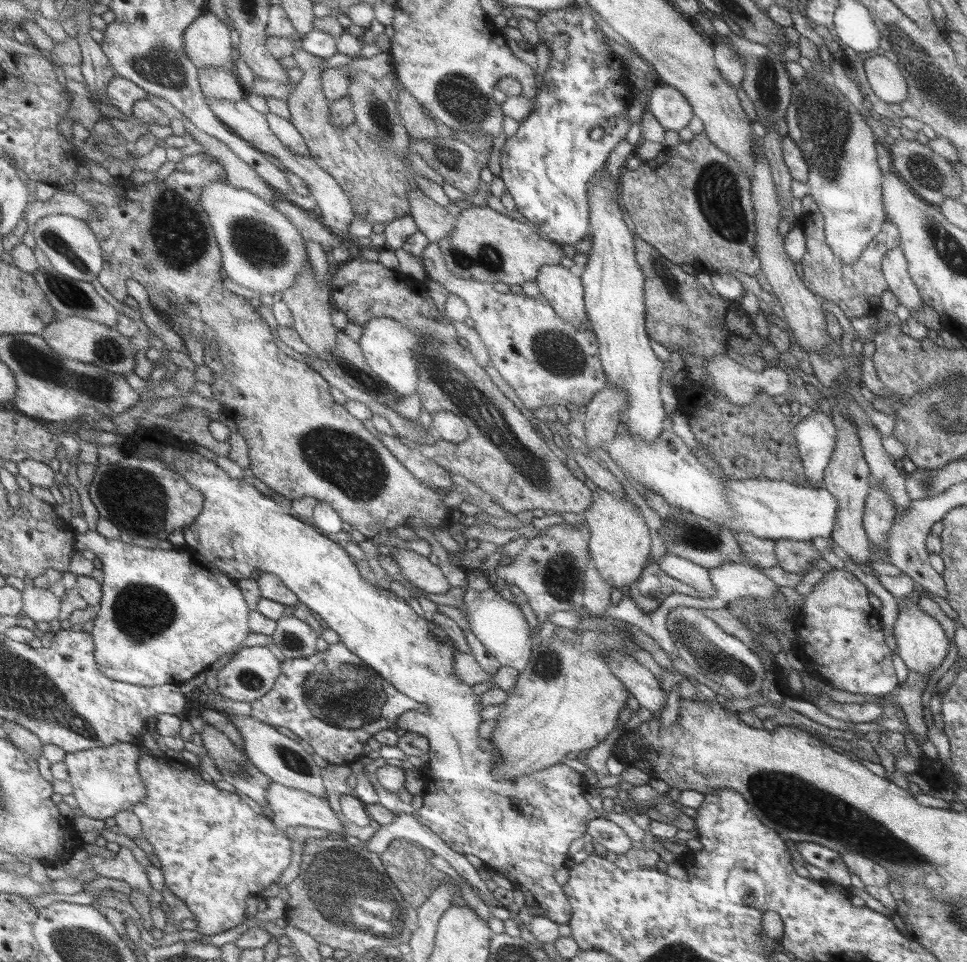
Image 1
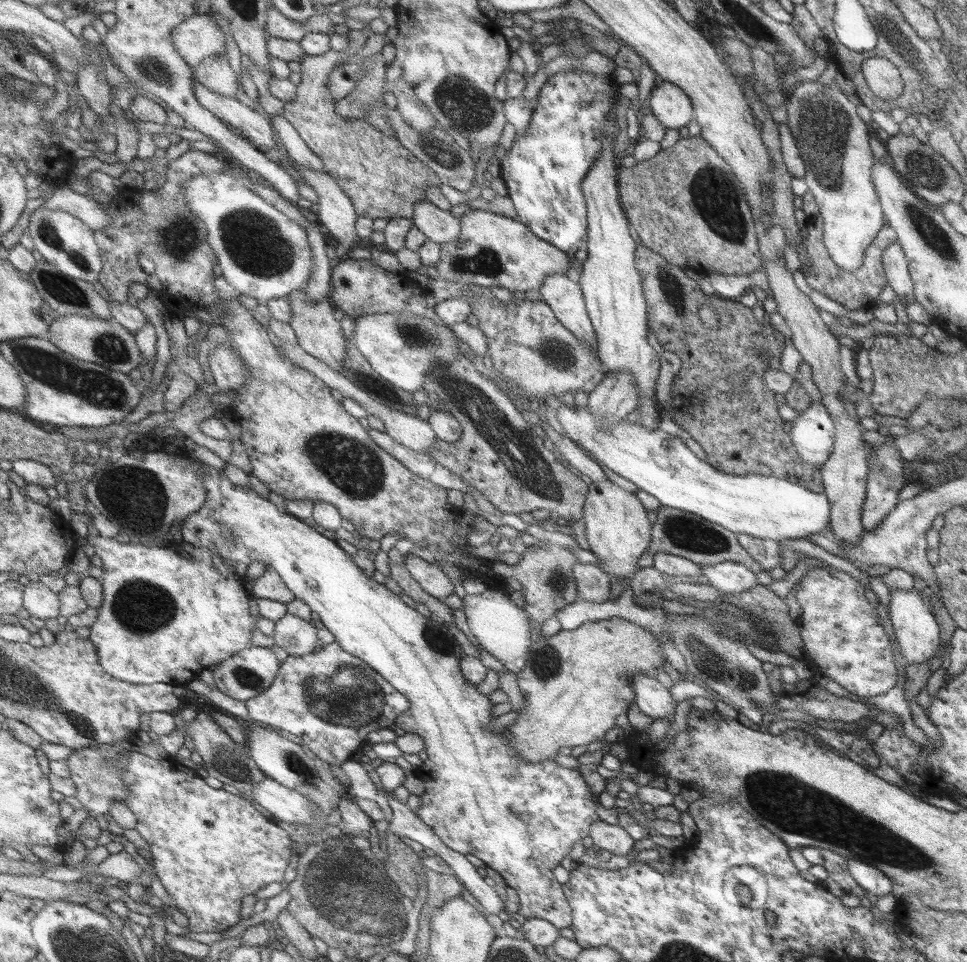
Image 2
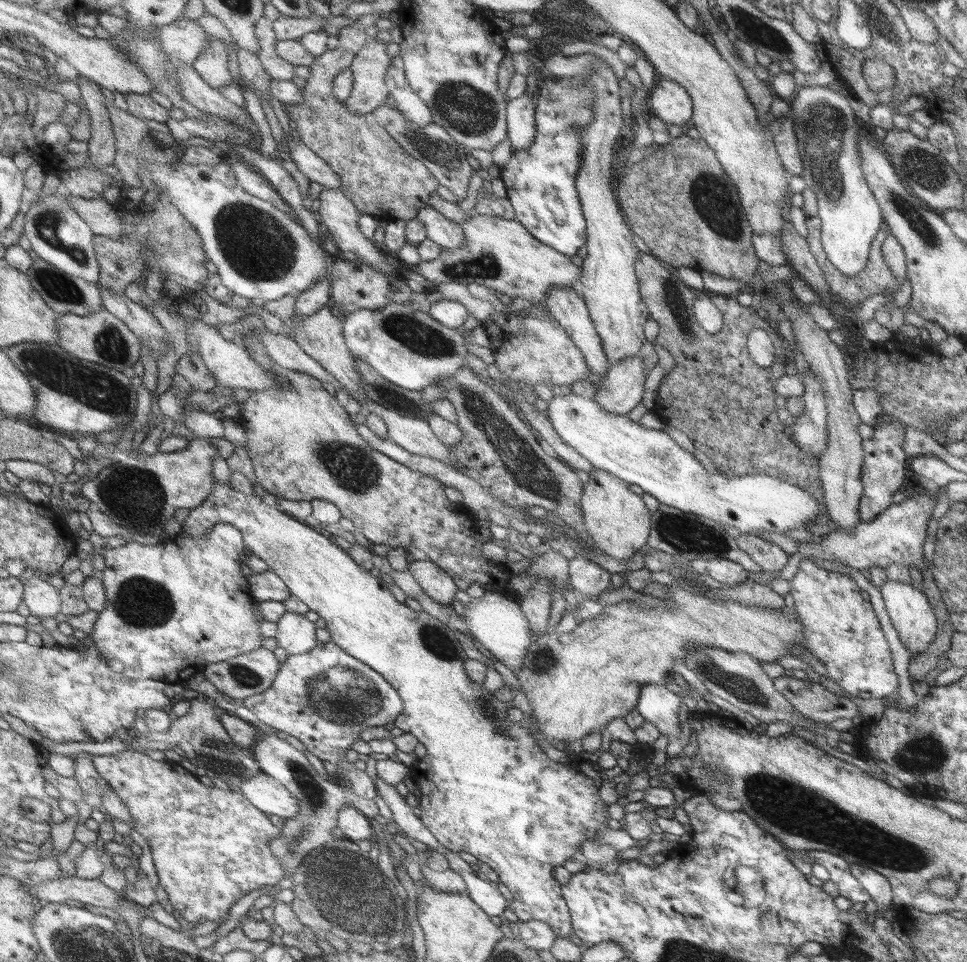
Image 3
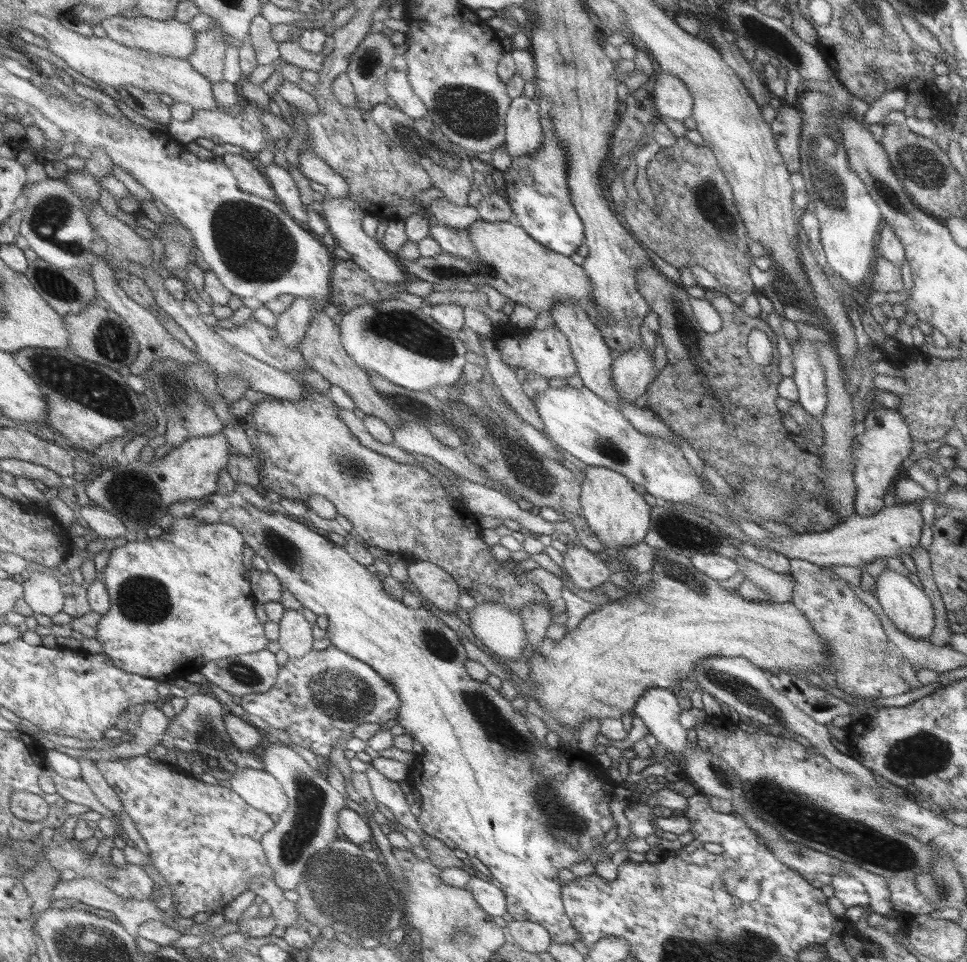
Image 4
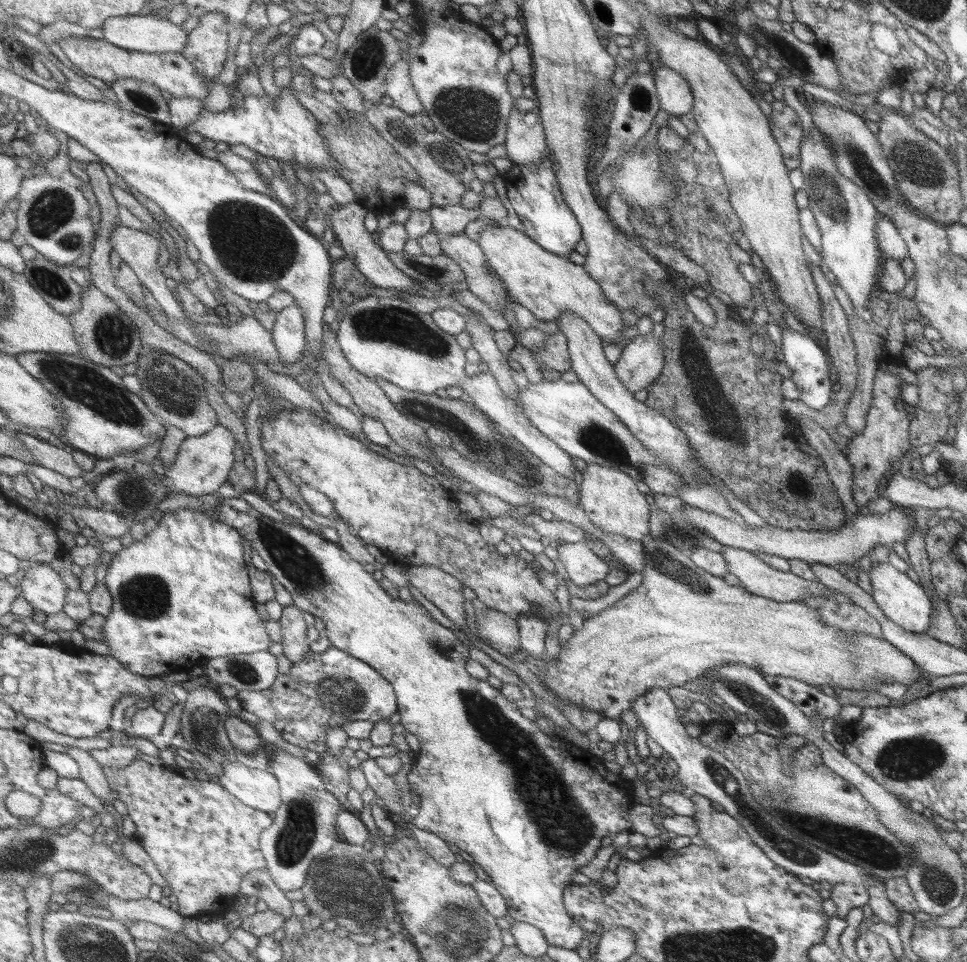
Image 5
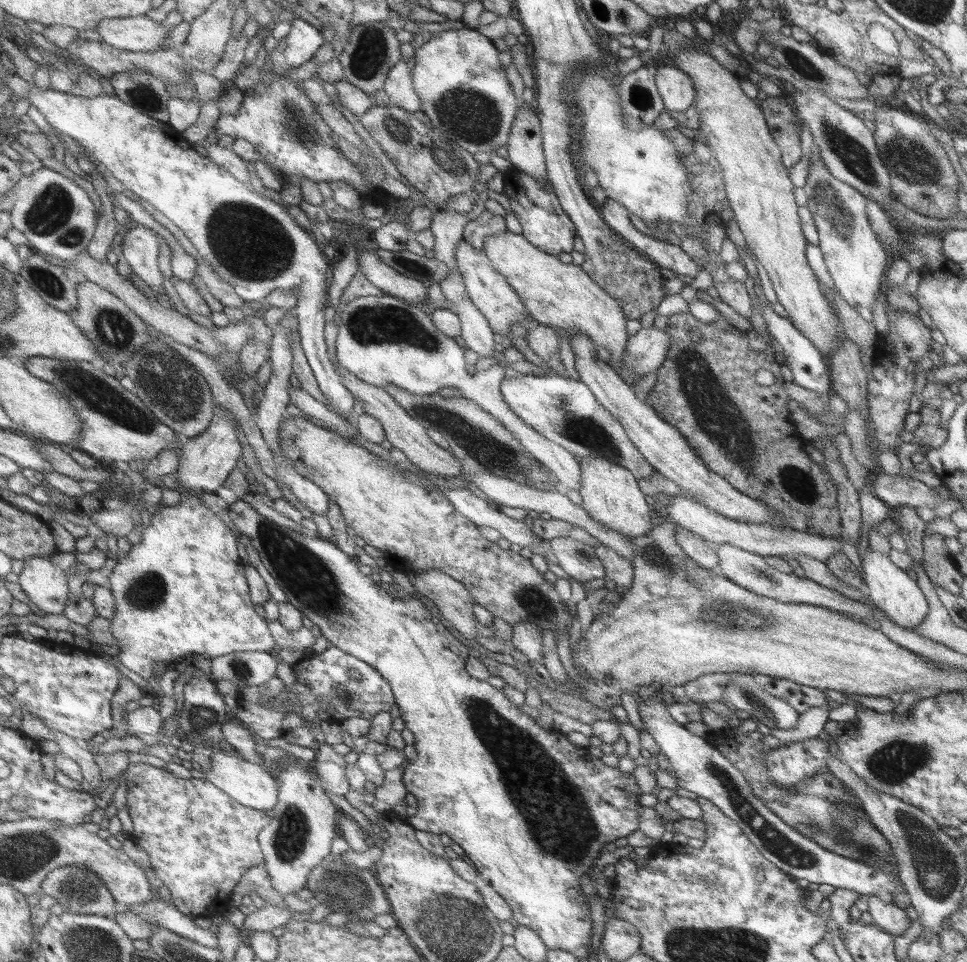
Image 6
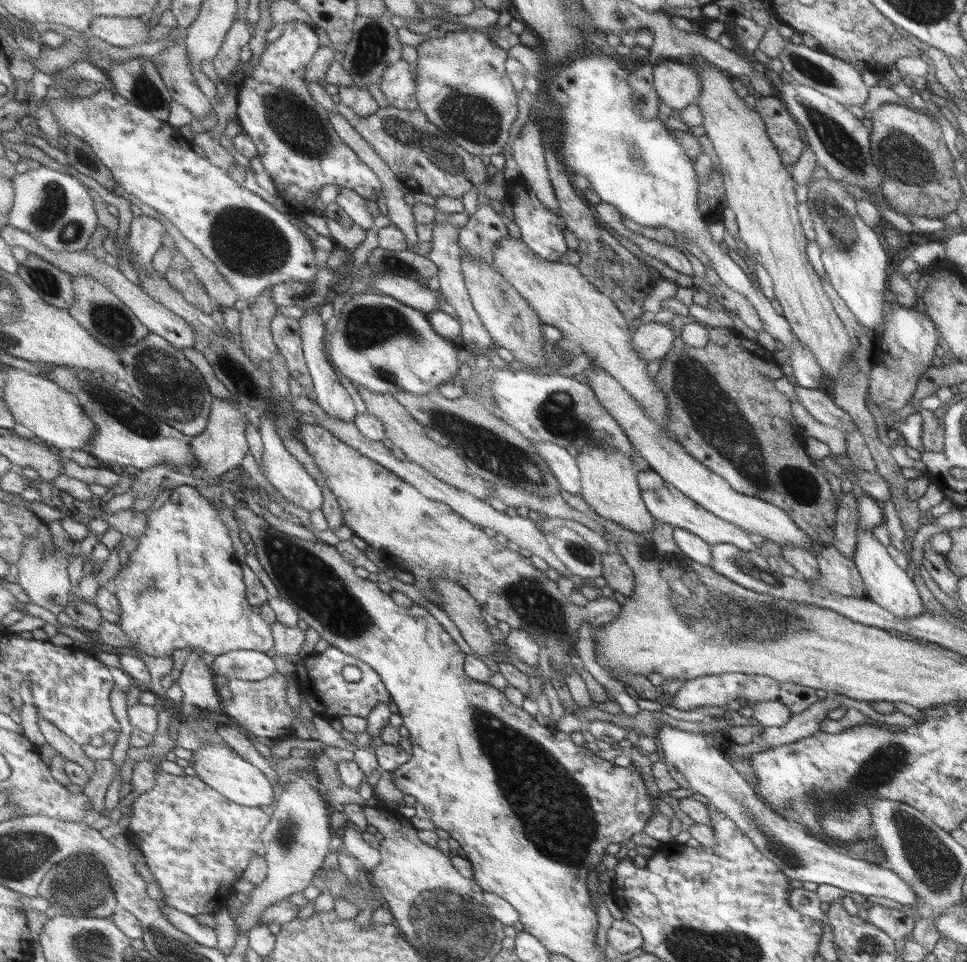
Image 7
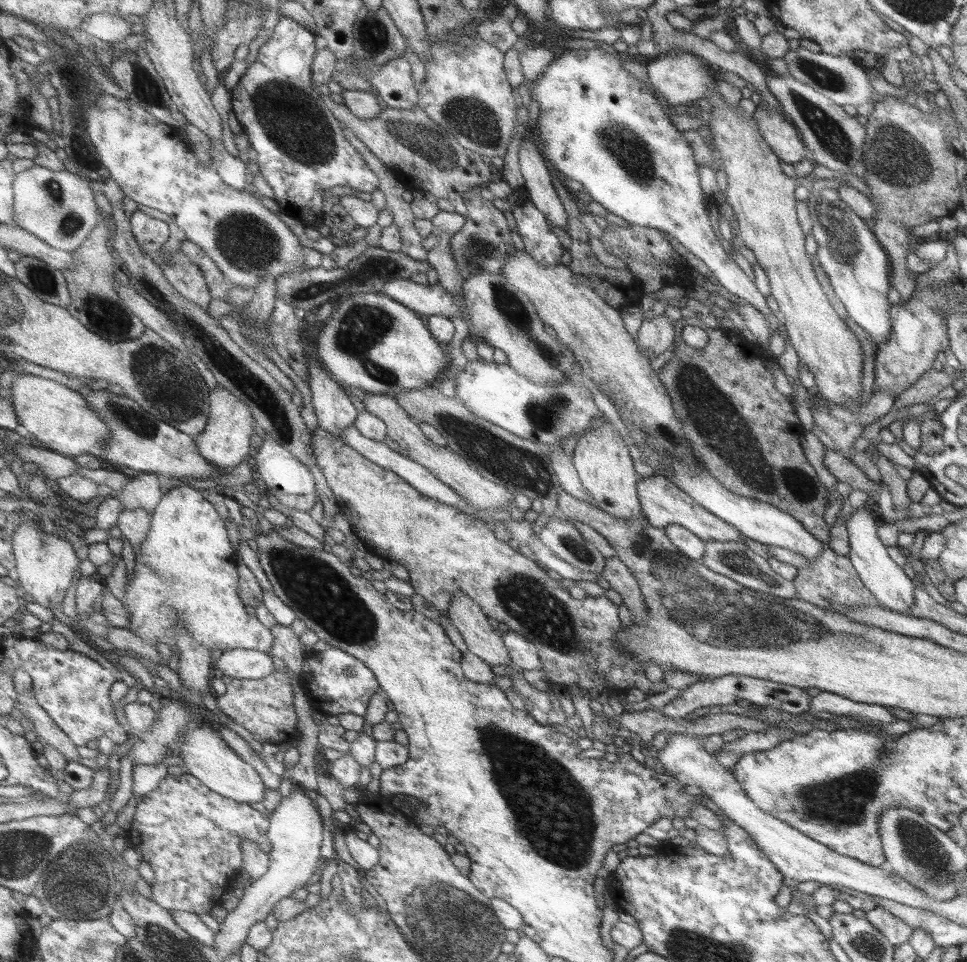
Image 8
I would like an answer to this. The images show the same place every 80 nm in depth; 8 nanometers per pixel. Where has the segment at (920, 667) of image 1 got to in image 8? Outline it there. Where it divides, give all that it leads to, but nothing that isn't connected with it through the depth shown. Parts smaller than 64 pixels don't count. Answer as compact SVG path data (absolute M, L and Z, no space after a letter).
M863 505L848 515L846 520L849 550L847 558L857 573L862 585L871 593L871 596L887 610L905 615L914 603L915 580L909 579L901 569L889 558L886 546L877 536L877 524Z

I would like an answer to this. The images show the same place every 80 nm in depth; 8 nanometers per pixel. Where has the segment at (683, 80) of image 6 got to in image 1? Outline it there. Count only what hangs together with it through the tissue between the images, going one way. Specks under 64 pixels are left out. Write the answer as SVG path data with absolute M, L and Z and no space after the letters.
M656 83L648 94L644 108L665 130L673 130L673 132L685 128L693 115L690 104L680 92L660 83Z

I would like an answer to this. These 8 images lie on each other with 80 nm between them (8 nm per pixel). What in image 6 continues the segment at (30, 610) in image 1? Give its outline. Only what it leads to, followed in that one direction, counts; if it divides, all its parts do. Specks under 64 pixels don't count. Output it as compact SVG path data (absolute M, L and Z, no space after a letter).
M34 556L25 560L18 584L35 606L49 614L63 614L71 596L67 574L47 557Z

